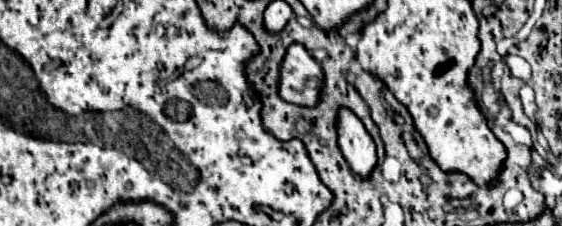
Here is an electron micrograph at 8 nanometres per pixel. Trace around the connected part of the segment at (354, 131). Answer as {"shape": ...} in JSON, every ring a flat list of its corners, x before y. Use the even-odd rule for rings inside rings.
{"shape":[[338,109,338,145,356,175,368,177,376,167,376,145,350,109]]}

